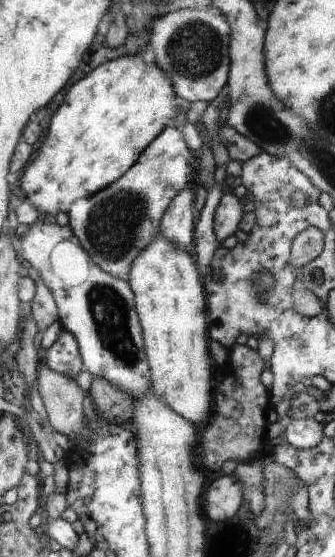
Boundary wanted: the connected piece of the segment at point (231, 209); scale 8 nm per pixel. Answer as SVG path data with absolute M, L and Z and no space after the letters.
M233 193L224 194L215 209L214 231L217 240L222 244L226 237L236 233L242 221L244 211L243 202Z

